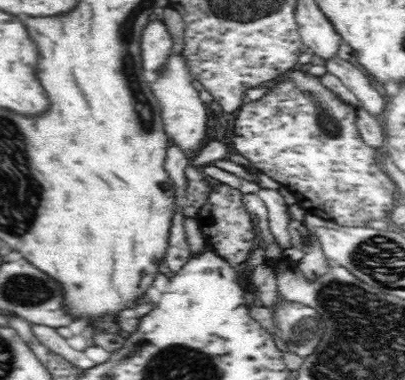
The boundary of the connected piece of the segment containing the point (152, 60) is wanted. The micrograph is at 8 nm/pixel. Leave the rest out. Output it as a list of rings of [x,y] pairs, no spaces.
[[[150,21],[141,36],[144,69],[160,74],[173,54],[173,39],[163,21]]]

